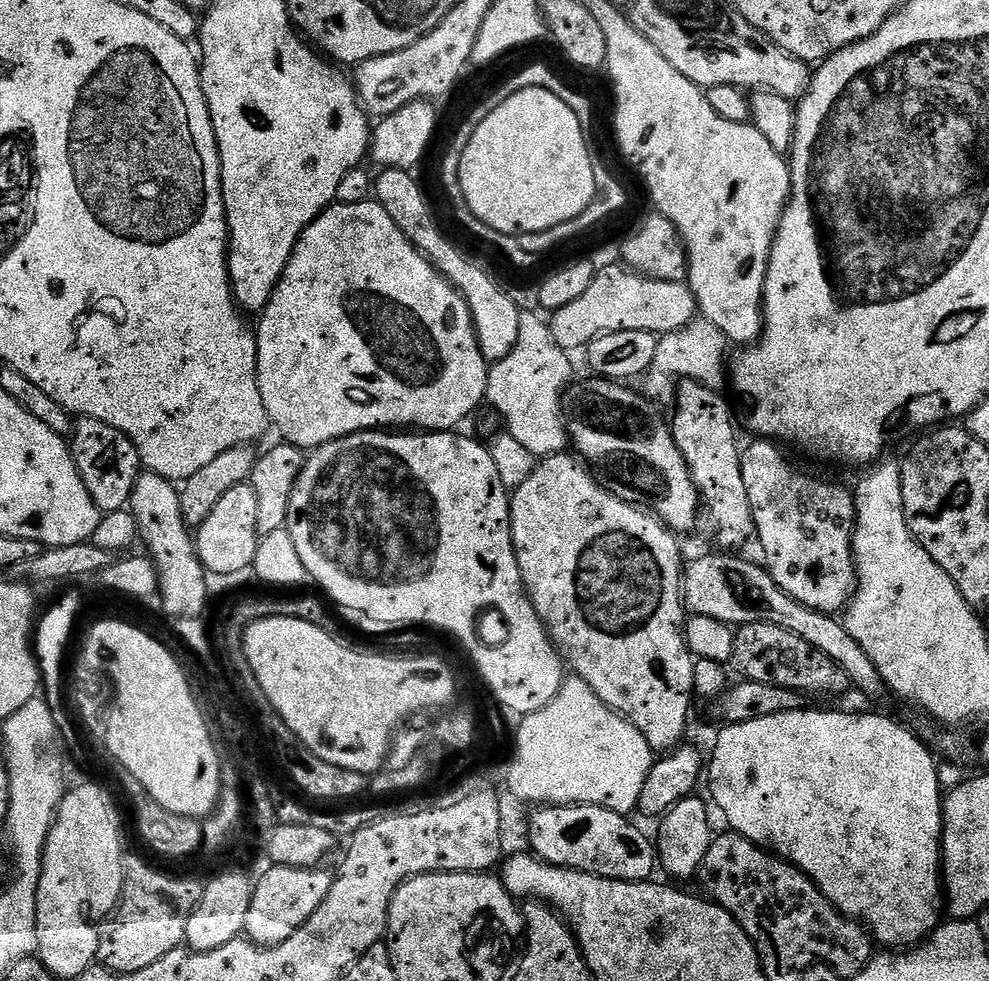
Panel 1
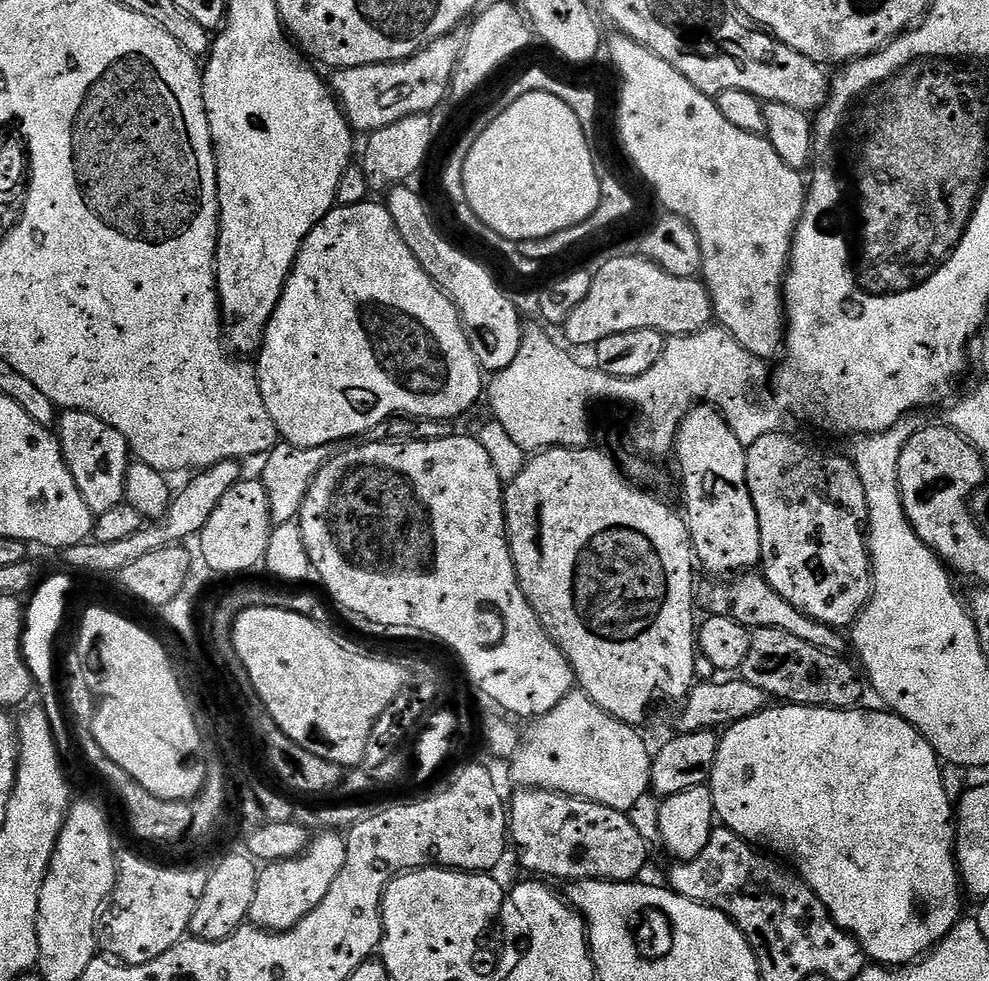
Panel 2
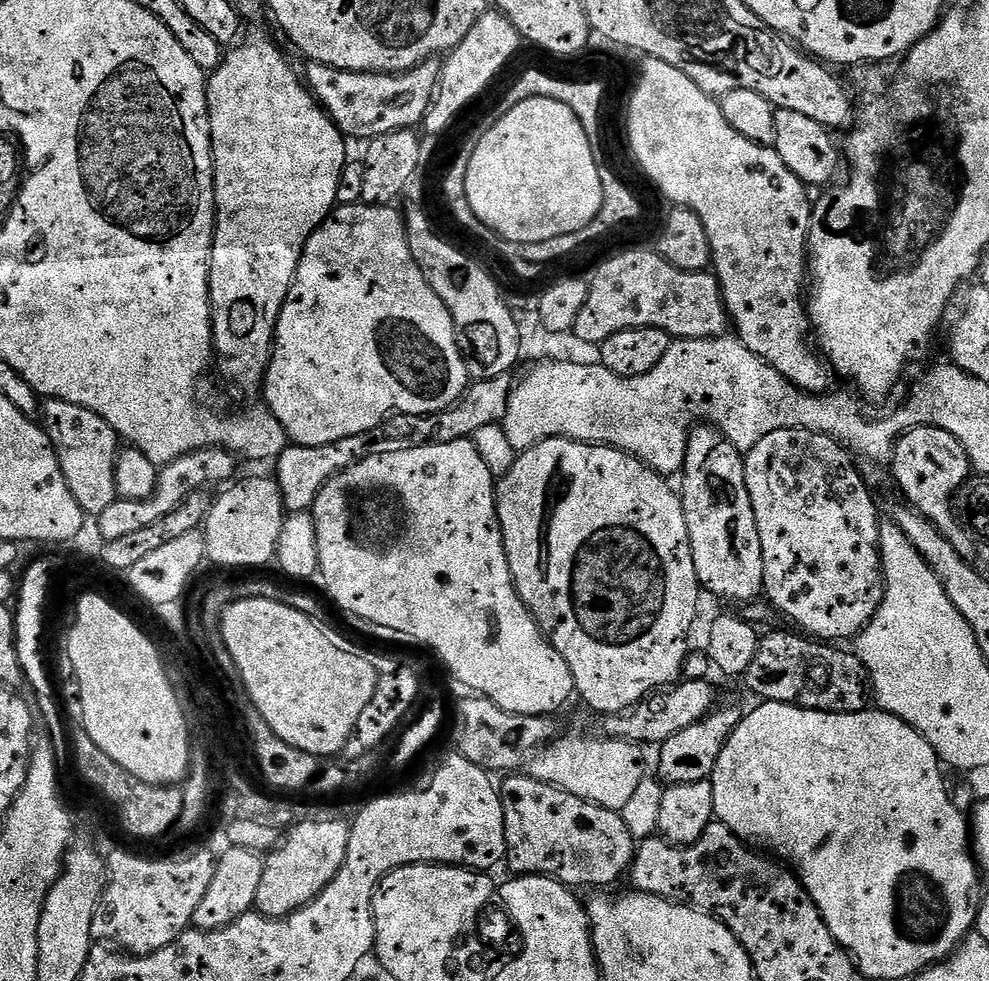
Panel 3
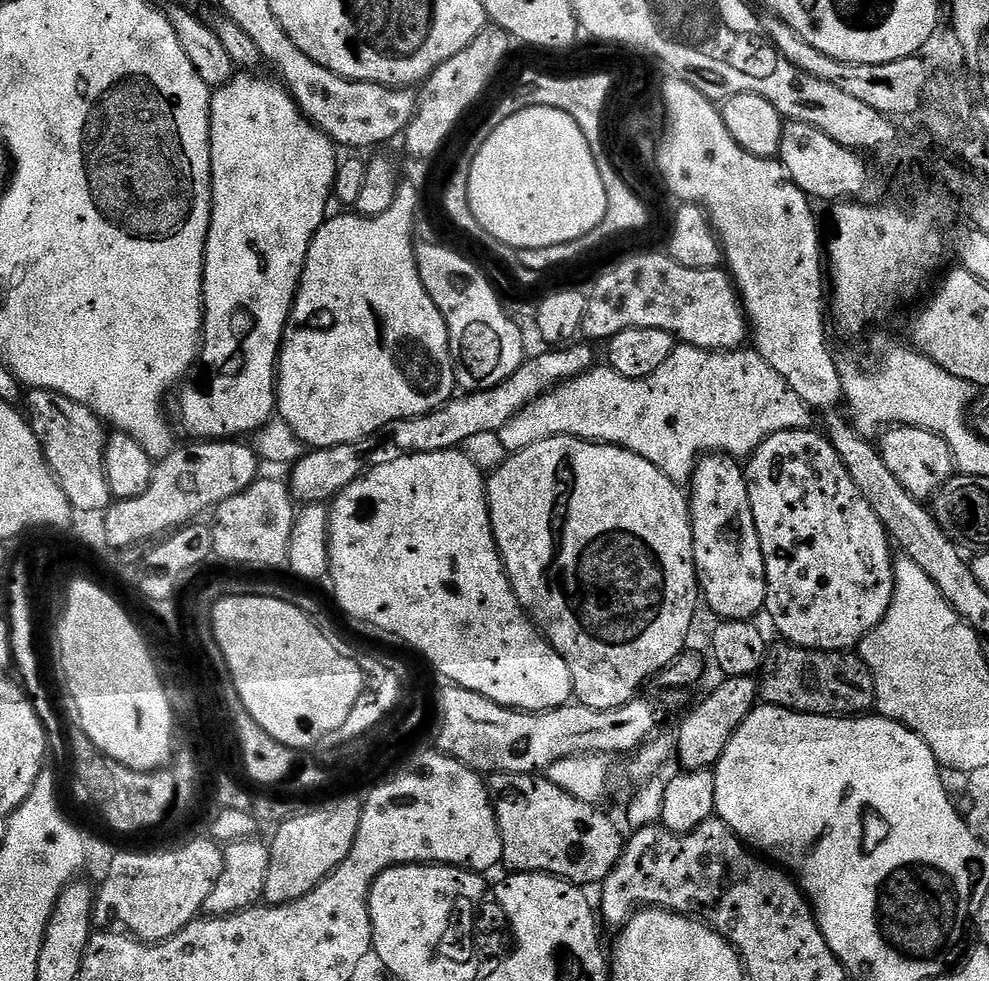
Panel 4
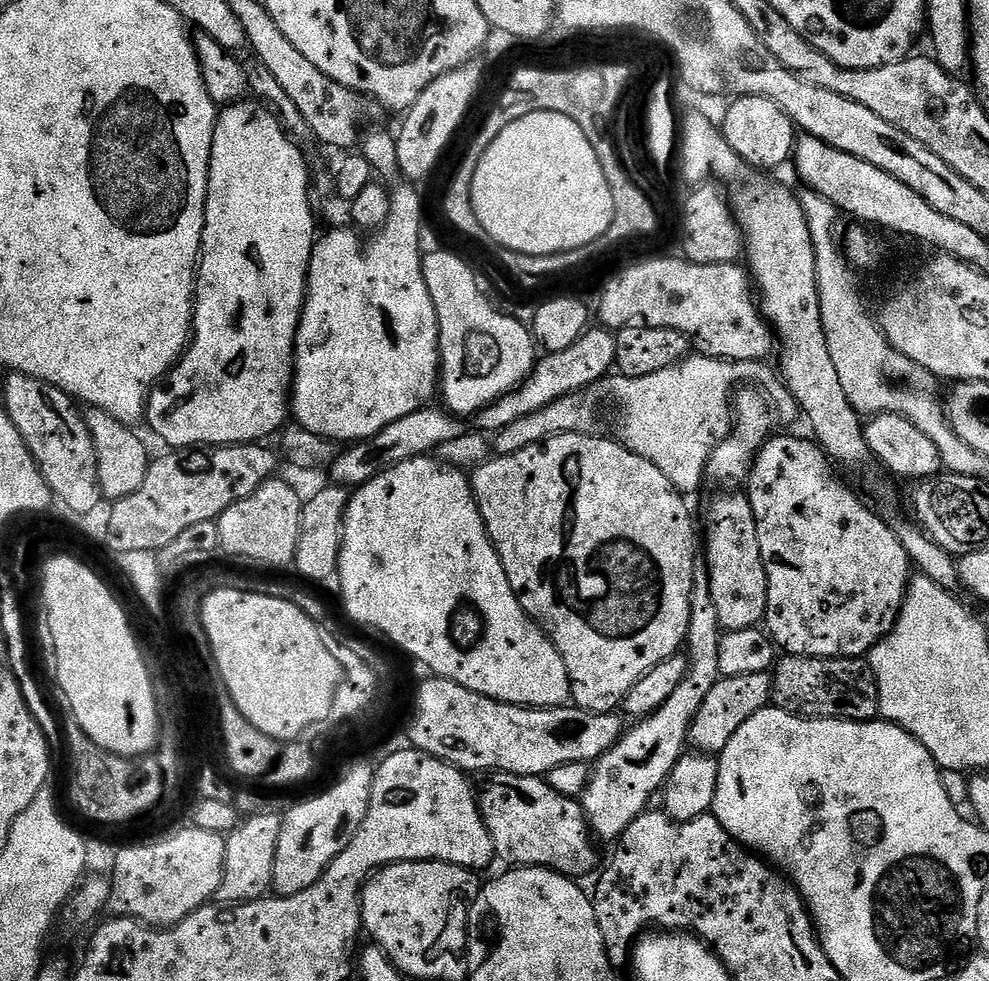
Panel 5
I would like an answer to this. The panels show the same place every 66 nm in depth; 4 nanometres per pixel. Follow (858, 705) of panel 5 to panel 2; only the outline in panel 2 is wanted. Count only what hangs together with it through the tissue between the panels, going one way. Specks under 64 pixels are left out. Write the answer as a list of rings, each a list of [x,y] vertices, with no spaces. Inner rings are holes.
[[[777,628],[755,629],[751,638],[746,658],[738,669],[739,679],[750,682],[750,686],[758,686],[773,701],[805,704],[807,708],[854,708],[861,703],[860,695],[863,694],[865,685],[856,681],[857,669],[852,669],[846,661],[840,660],[844,658],[839,655],[823,652],[818,646],[810,646],[810,642],[802,642],[802,638],[794,638],[794,634],[786,634],[786,630]]]

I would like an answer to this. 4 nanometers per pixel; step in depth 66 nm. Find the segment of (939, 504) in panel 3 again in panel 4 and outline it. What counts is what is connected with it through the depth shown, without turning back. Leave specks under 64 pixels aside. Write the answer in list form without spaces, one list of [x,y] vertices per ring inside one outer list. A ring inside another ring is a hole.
[[[905,424],[892,426],[879,437],[878,447],[886,466],[890,466],[890,474],[894,474],[904,489],[921,502],[931,501],[958,468],[948,443],[930,430],[911,428]]]

